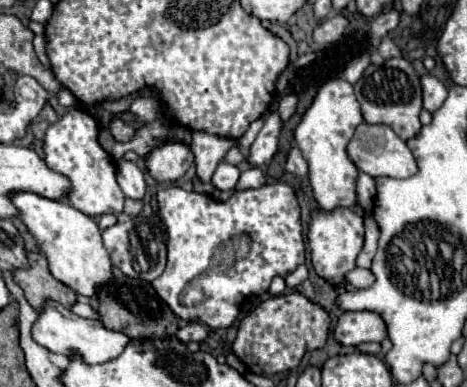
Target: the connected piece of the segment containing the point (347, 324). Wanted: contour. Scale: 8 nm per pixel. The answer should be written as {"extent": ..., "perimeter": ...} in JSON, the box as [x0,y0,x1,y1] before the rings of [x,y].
{"extent":[335,312,387,346],"perimeter":[[[343,312],[335,328],[335,338],[345,346],[383,342],[387,338],[387,324],[377,312]]]}

